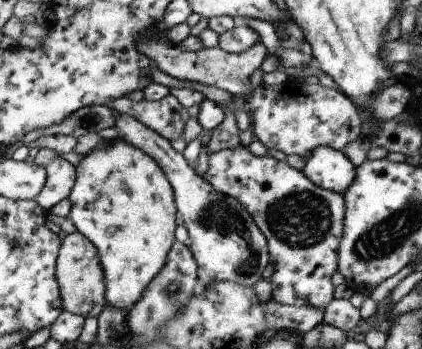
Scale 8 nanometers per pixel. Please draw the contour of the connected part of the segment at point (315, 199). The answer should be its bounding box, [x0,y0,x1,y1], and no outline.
[203,145,347,309]

